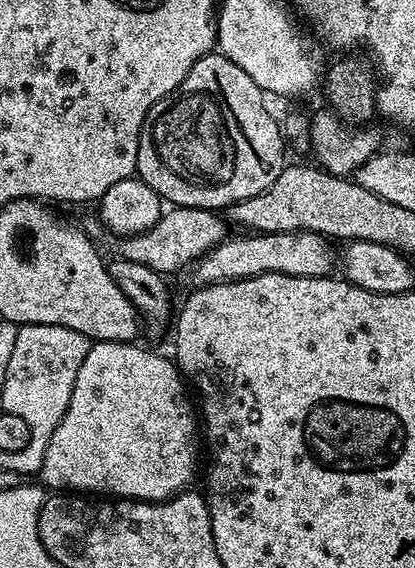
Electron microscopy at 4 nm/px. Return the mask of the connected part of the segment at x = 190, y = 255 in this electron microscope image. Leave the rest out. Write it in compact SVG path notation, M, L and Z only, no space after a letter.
M169 207L146 233L120 238L116 242L117 249L121 252L118 254L122 261L143 263L156 273L170 275L169 273L179 272L185 264L188 266L190 263L196 263L202 253L208 253L226 240L225 225L227 226L226 218L211 209Z

